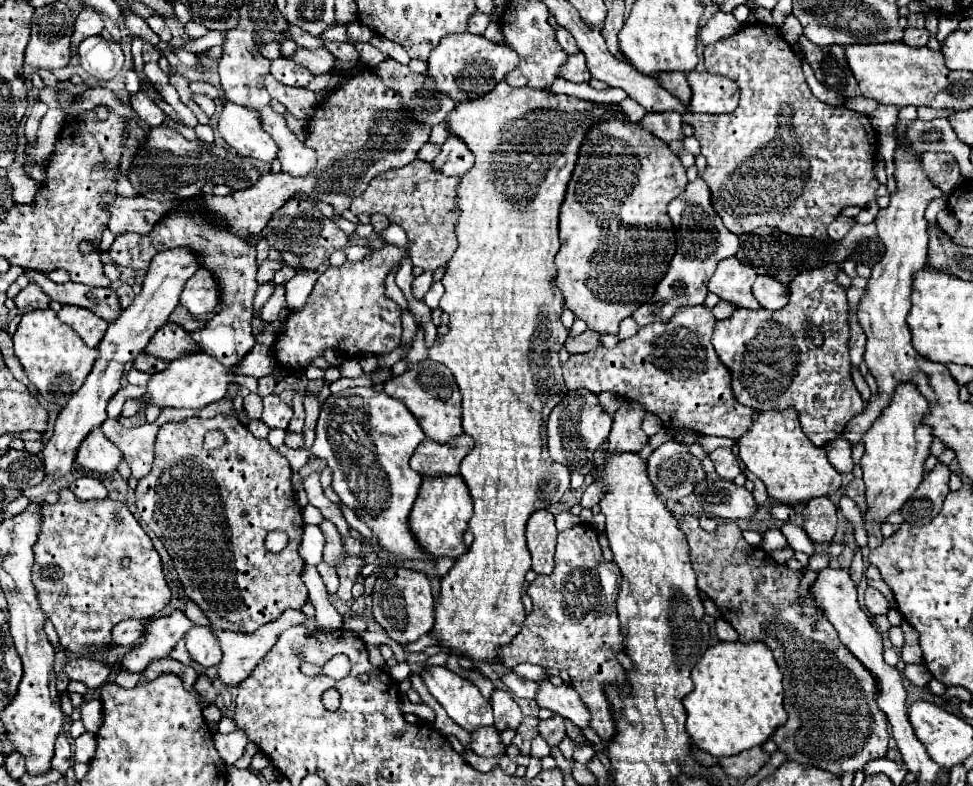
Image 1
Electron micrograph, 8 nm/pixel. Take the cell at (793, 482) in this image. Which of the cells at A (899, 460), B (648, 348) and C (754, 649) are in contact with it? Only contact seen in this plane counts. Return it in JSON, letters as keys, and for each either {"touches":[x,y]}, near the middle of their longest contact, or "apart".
{"A":"apart","B":{"touches":[749,427]},"C":"apart"}

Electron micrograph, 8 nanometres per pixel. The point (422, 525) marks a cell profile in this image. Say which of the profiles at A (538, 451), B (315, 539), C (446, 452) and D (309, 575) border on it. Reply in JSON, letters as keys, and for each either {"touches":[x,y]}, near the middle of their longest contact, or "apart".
{"A":{"touches":[471,498]},"B":"apart","C":{"touches":[440,474]},"D":"apart"}

